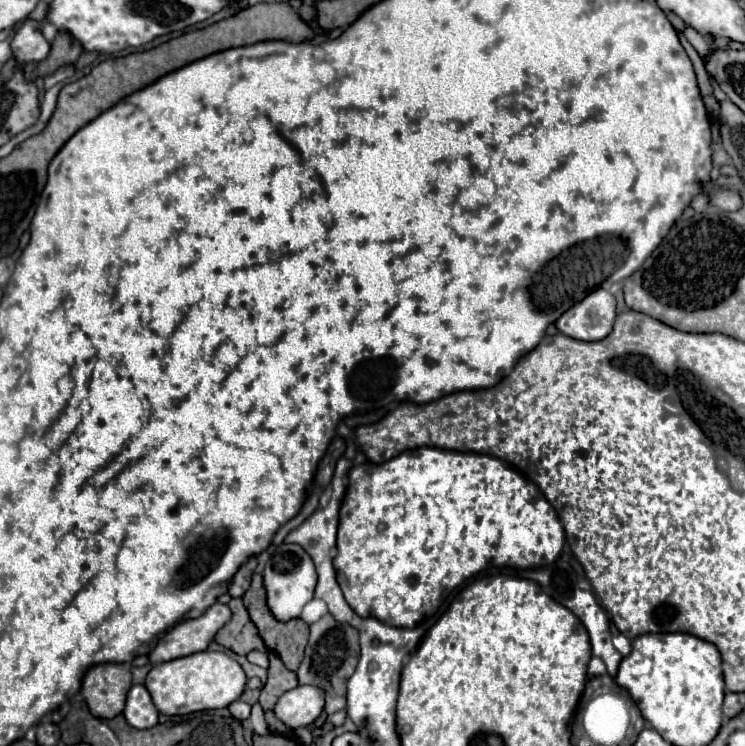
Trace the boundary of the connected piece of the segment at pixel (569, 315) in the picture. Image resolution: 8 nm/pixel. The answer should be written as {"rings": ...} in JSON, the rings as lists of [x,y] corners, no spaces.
{"rings":[[[598,288],[582,302],[566,310],[556,320],[556,328],[562,334],[576,340],[584,342],[604,340],[612,332],[614,316],[616,316],[616,298],[608,290]]]}

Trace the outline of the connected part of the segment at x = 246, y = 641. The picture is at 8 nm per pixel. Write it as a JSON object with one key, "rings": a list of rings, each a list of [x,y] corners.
{"rings":[[[232,598],[228,602],[230,610],[232,610],[232,618],[228,624],[224,624],[216,636],[214,642],[218,642],[224,648],[230,648],[232,652],[246,656],[252,650],[260,650],[266,652],[268,648],[262,644],[262,638],[258,636],[258,630],[254,628],[252,620],[248,618],[248,612],[242,604],[242,598]]]}

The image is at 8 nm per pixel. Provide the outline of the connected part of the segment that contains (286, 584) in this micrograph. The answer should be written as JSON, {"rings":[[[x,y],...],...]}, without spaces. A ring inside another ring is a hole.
{"rings":[[[298,544],[276,546],[264,568],[264,588],[268,596],[266,598],[268,610],[276,620],[288,622],[288,620],[300,618],[302,608],[314,598],[314,588],[316,588],[316,570],[306,550]]]}

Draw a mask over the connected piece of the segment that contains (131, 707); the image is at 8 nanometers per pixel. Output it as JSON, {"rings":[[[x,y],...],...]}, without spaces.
{"rings":[[[132,686],[126,698],[126,708],[124,708],[124,716],[128,720],[130,726],[146,730],[156,726],[158,722],[158,710],[150,698],[150,692],[146,690],[146,686]]]}

